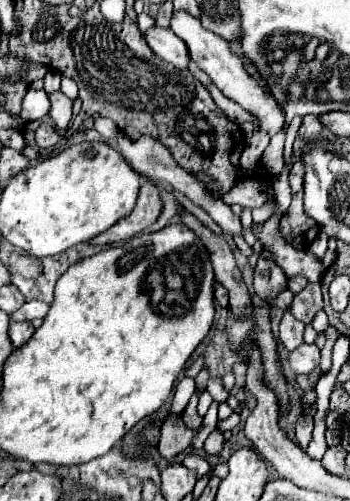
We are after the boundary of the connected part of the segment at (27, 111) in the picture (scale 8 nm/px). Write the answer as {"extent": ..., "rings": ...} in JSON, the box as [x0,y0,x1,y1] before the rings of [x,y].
{"extent":[20,88,50,122],"rings":[[[28,88],[24,102],[22,102],[22,110],[20,110],[20,118],[26,122],[32,120],[40,120],[50,112],[50,100],[48,94],[44,90],[34,90]]]}

